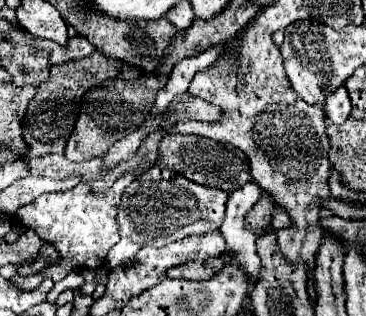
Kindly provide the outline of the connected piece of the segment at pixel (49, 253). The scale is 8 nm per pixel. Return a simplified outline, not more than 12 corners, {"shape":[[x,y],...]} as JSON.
{"shape":[[44,246],[34,262],[18,266],[20,276],[40,274],[62,258],[54,246]]}

